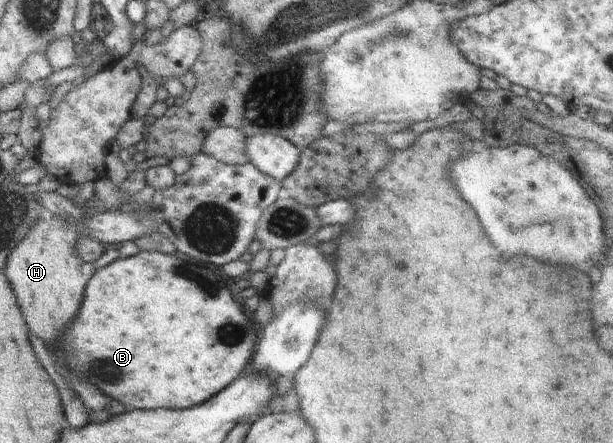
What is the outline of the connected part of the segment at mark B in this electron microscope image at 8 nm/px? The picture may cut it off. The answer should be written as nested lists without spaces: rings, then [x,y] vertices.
[[[138,252],[134,256],[118,258],[110,265],[93,271],[92,277],[85,287],[84,301],[80,303],[78,315],[74,317],[74,321],[68,327],[70,333],[66,335],[66,345],[70,349],[70,361],[72,361],[70,367],[78,367],[78,371],[82,371],[82,375],[86,379],[92,379],[94,387],[96,389],[100,387],[102,393],[106,391],[106,395],[112,395],[114,399],[122,401],[124,405],[136,407],[136,409],[164,407],[164,409],[183,410],[208,401],[213,395],[228,387],[248,367],[261,335],[261,325],[255,321],[253,314],[240,307],[241,303],[234,299],[234,295],[230,293],[230,289],[226,285],[227,280],[228,277],[219,270],[195,263],[178,254],[168,255],[158,252]]]

